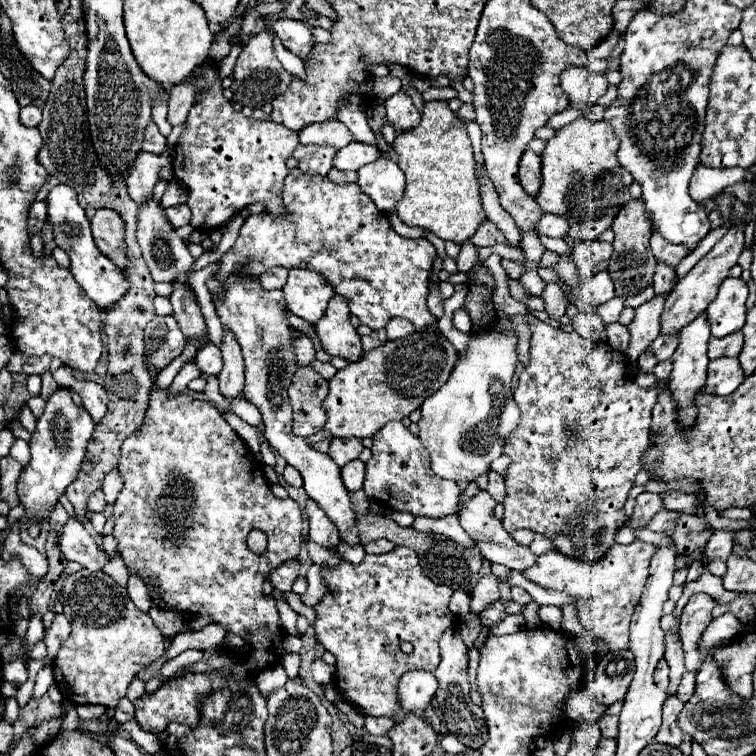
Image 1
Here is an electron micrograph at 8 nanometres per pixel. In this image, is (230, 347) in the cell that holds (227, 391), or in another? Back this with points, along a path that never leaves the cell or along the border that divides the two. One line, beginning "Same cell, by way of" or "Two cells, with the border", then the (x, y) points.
Same cell, by way of (233, 385)

